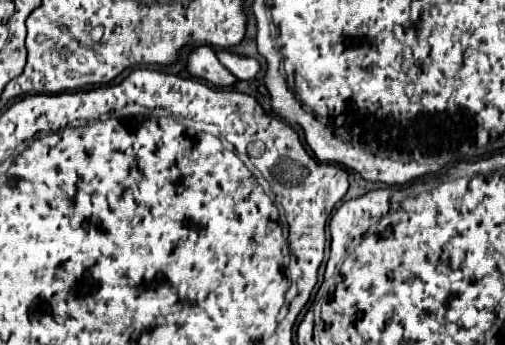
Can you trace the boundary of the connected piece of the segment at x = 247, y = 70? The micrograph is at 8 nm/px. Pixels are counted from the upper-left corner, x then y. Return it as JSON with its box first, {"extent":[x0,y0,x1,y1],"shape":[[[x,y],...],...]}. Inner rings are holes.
{"extent":[216,50,260,80],"shape":[[[216,50],[218,60],[238,78],[238,80],[250,80],[256,76],[256,72],[260,70],[260,64],[256,58],[248,58],[248,56],[240,56],[240,54],[232,54],[228,50]]]}

